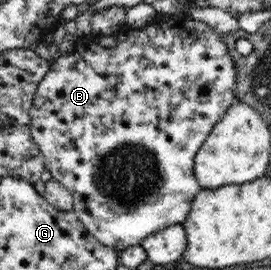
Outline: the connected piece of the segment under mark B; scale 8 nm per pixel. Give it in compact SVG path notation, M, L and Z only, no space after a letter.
M185 17L177 21L173 19L163 21L157 25L149 23L140 28L128 27L124 33L107 36L91 33L79 39L71 52L59 53L50 62L49 71L45 73L36 89L30 110L32 138L45 158L45 167L51 173L52 179L72 193L74 199L72 211L79 216L85 228L105 246L115 251L123 250L129 246L140 245L146 237L185 221L194 197L203 188L195 177L195 155L215 125L232 109L235 85L237 85L237 74L229 47L224 43L224 37L213 26L203 21Z

